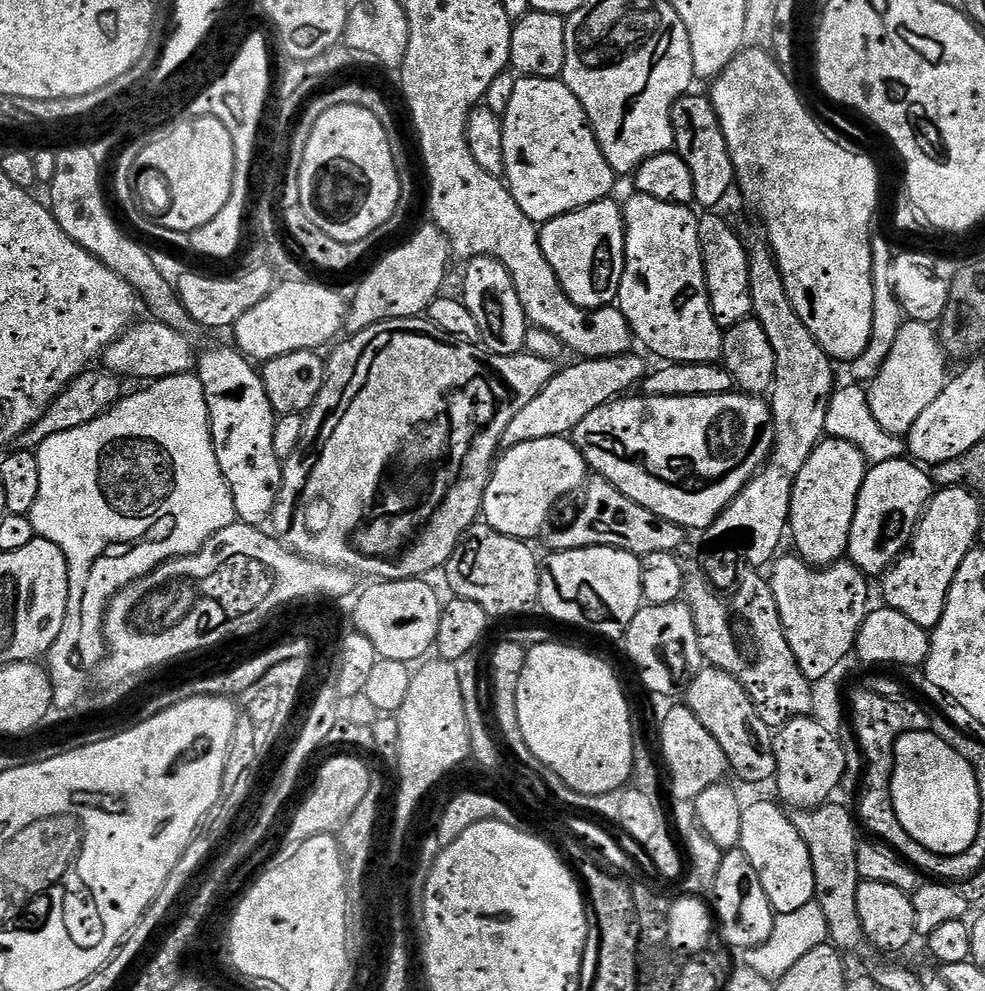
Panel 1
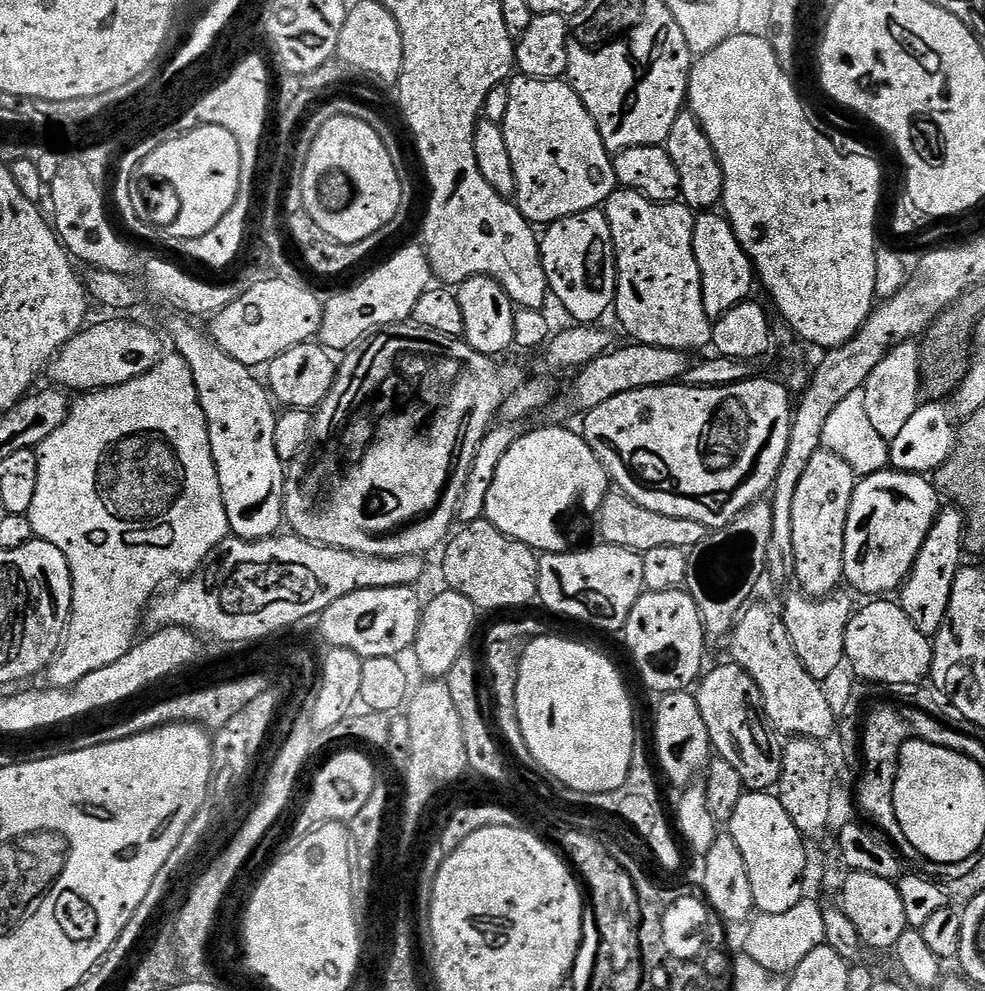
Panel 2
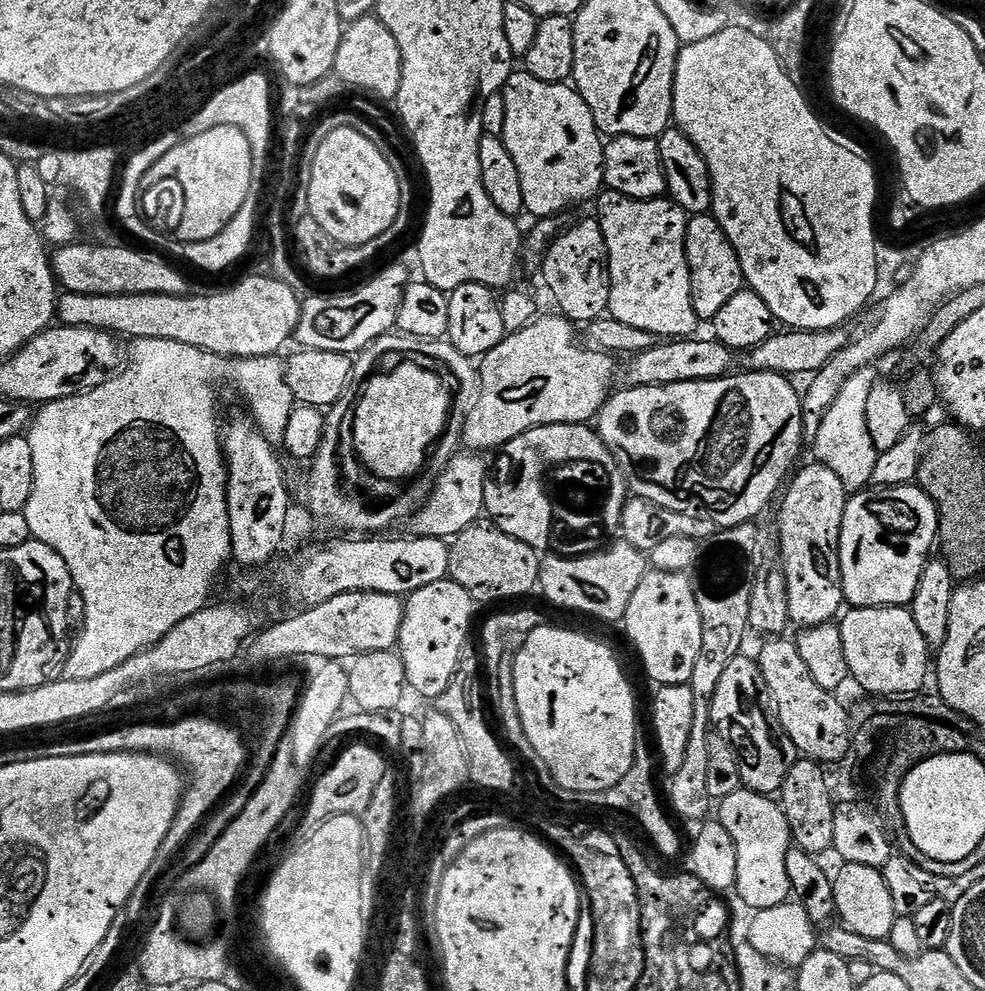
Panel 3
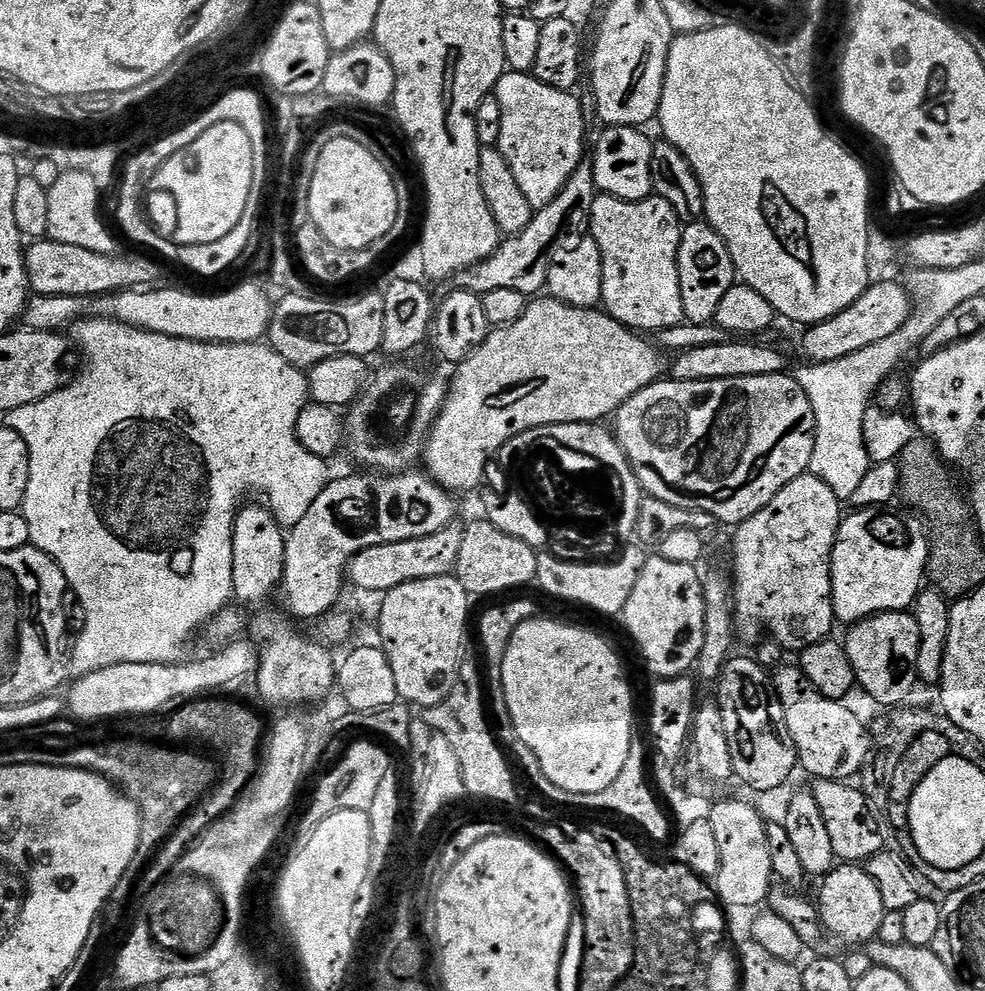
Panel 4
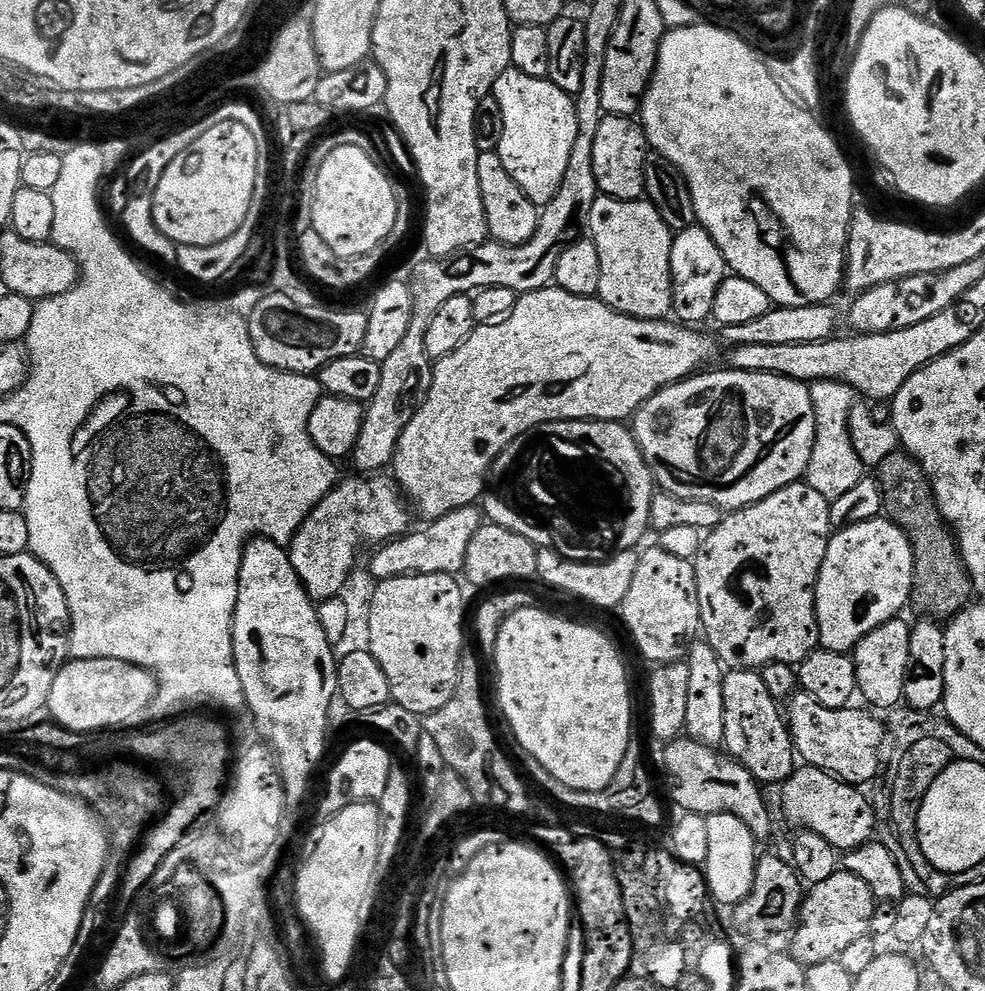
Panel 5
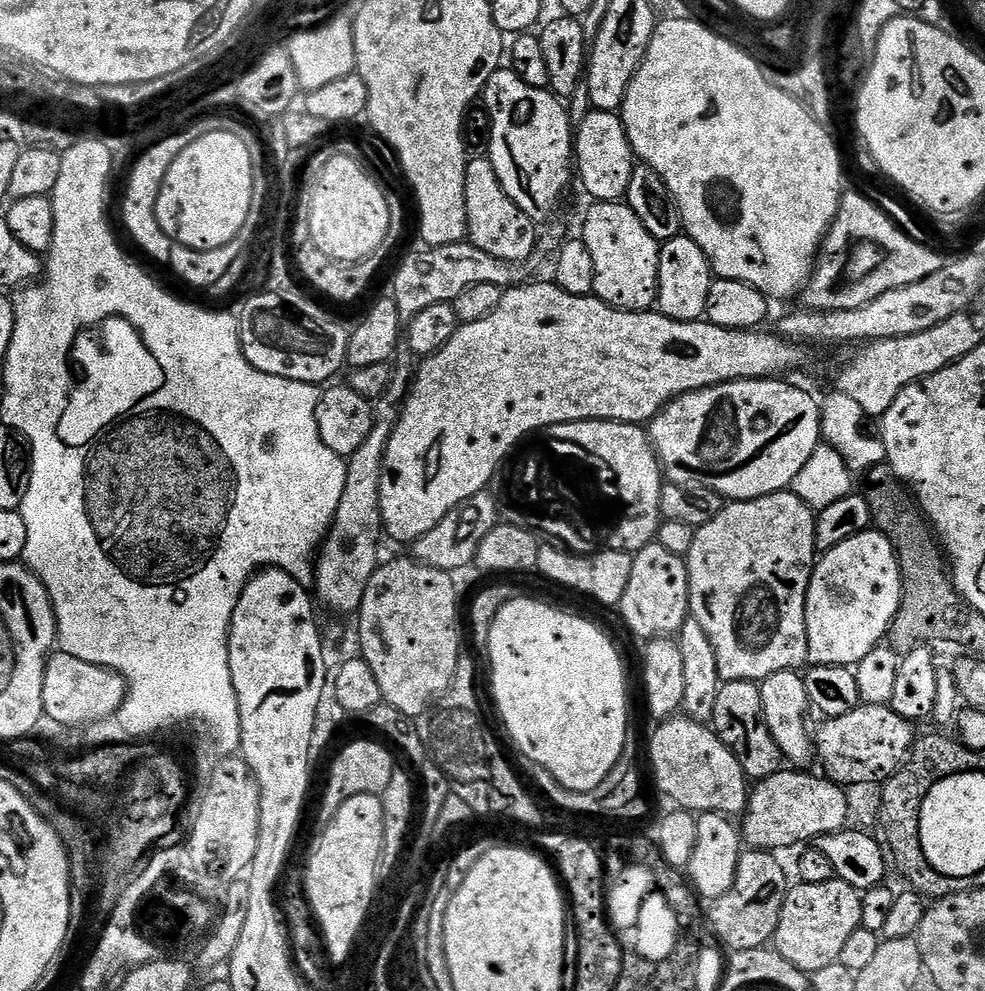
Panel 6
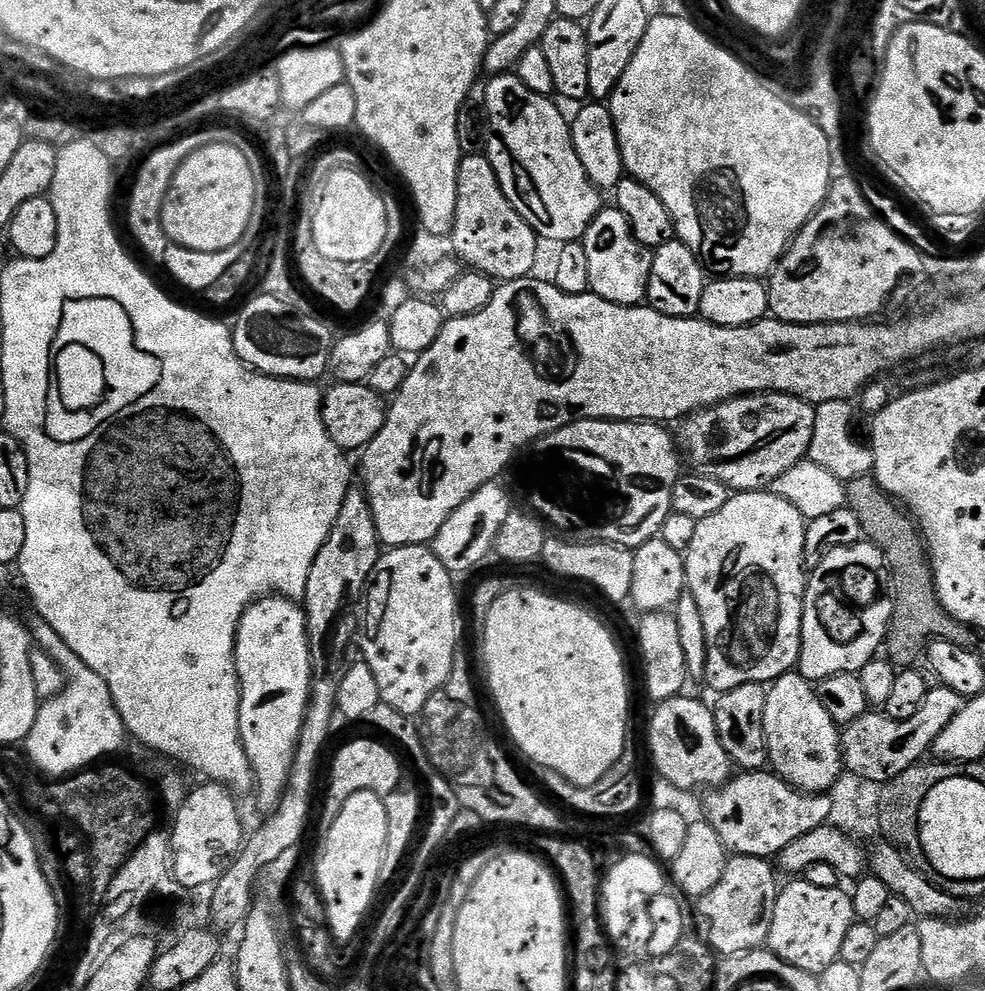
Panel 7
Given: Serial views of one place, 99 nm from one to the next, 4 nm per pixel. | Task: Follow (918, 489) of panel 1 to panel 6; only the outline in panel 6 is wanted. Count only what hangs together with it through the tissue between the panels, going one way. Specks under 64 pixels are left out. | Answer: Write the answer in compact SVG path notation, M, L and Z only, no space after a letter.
M869 530L858 534L854 538L846 538L846 542L842 542L838 546L834 546L828 552L823 553L819 557L818 563L812 569L812 577L810 578L810 586L806 594L806 638L808 639L808 664L821 664L822 666L855 666L862 662L862 658L866 658L866 654L870 654L870 650L881 647L882 641L887 637L888 630L892 626L892 620L898 614L900 609L900 559L896 557L894 546L887 540L882 533L875 530Z

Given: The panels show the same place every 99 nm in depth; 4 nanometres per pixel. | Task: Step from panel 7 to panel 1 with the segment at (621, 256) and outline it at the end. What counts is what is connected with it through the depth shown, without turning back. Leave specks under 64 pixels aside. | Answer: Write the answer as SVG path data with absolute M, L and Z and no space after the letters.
M636 192L628 201L623 201L624 209L624 241L626 250L624 251L624 269L622 270L622 282L620 283L620 295L618 297L618 307L620 313L626 318L630 326L633 337L640 340L656 356L661 356L661 361L674 364L715 364L722 356L722 342L724 341L724 332L718 326L714 318L714 310L710 306L710 294L706 286L706 274L704 273L704 259L702 250L698 242L698 226L700 225L700 216L692 213L693 210L687 204L675 204L674 202L662 202L659 198L650 198L646 194Z

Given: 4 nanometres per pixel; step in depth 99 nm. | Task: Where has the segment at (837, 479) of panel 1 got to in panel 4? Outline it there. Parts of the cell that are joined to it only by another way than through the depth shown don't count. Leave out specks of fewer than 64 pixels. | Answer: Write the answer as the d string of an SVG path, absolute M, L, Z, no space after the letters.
M805 474L778 490L778 494L774 494L774 498L770 498L770 502L758 510L758 514L735 525L736 537L732 540L730 567L734 581L734 624L737 629L760 632L765 628L773 641L793 654L799 654L833 635L832 624L837 623L837 618L832 605L832 551L842 519L840 508L842 502L820 476Z

